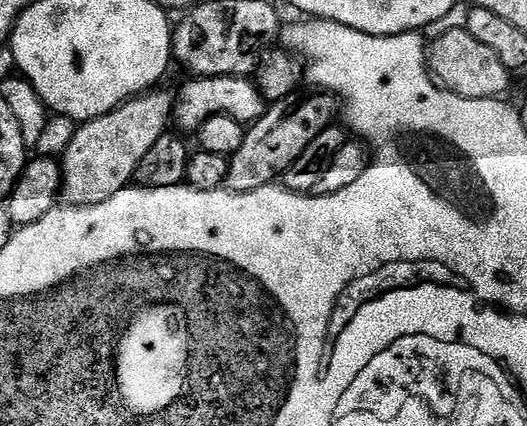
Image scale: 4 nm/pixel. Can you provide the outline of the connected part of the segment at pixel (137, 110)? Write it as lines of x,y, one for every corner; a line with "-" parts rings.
149,90
141,95
134,96
115,108
113,112
107,112
93,120
83,121
77,127
74,134
74,142
64,151
62,157
63,187
62,196
72,206
94,206
98,202
106,202
106,198
114,198
118,190
129,187
135,181
138,162
142,162
144,155
150,151
150,146
158,142
158,138
166,135
173,119
172,106
174,96
171,91

